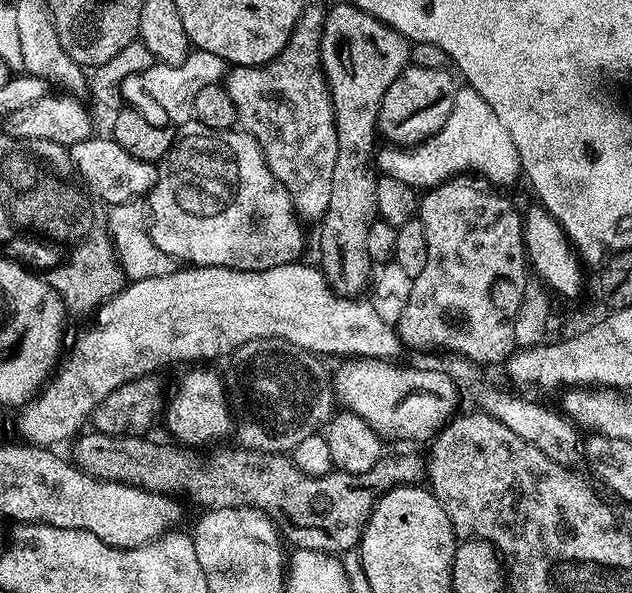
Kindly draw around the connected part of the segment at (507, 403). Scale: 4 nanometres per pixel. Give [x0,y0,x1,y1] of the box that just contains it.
[409,350,580,462]

